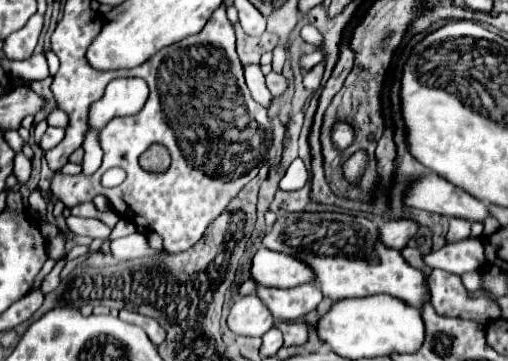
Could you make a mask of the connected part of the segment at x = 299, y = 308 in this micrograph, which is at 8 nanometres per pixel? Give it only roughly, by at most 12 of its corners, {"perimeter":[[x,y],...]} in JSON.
{"perimeter":[[314,283],[260,287],[258,297],[278,321],[314,311],[324,295]]}

